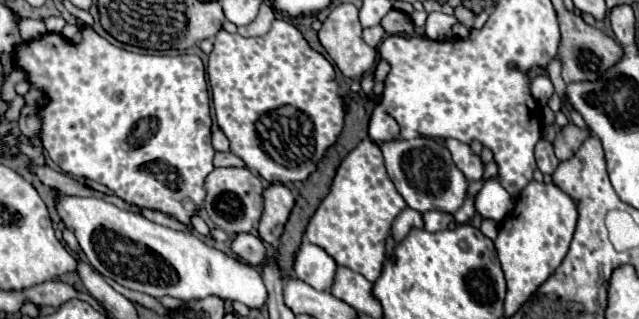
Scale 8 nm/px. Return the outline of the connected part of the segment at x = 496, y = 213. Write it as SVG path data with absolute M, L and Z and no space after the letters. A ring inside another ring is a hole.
M498 180L484 182L482 190L474 198L474 208L482 214L482 218L490 218L502 222L508 212L514 208L514 198L500 186Z

